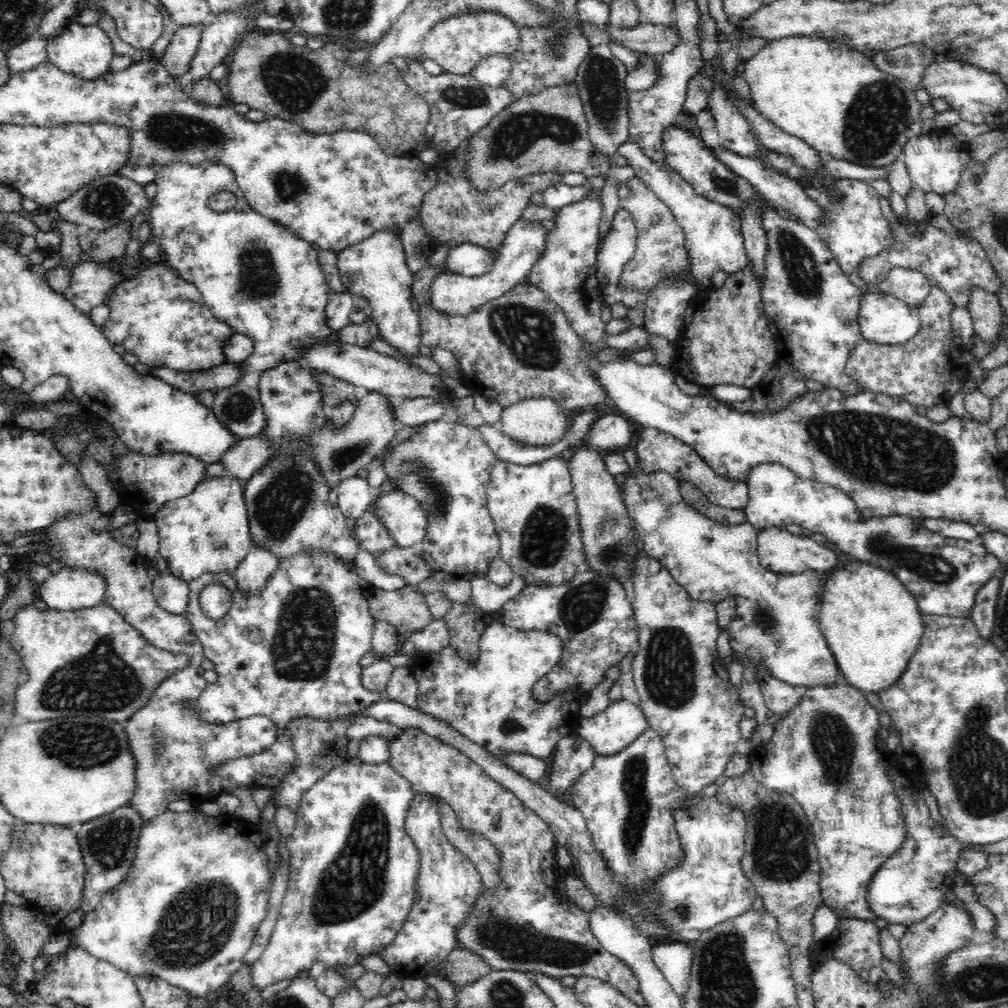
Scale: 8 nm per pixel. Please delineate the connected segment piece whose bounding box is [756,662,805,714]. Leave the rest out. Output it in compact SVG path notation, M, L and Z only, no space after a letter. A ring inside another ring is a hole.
M758 662L756 665L758 683L766 708L770 709L773 714L782 714L783 712L788 713L788 710L800 704L805 691L804 688L789 686L786 682L781 682L771 676L764 662Z

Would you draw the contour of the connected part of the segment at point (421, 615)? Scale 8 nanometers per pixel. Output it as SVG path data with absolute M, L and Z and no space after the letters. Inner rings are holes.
M405 583L400 590L374 589L368 605L375 621L382 620L394 626L405 644L410 634L420 632L433 622L425 600L424 593L419 592L416 585Z

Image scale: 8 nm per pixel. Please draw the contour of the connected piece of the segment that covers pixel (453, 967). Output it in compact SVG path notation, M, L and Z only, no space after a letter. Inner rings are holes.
M460 948L452 949L442 963L445 978L459 987L474 984L491 971L491 966L479 954Z

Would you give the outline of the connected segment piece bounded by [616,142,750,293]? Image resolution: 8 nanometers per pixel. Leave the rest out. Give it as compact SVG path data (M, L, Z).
M632 142L622 144L616 157L632 176L643 179L656 197L671 209L676 222L684 229L685 247L691 264L691 274L696 281L696 292L700 293L710 286L712 274L716 274L716 270L722 270L728 275L736 274L750 264L746 258L741 217L736 211L699 196L676 170L653 162L646 157L640 146Z

